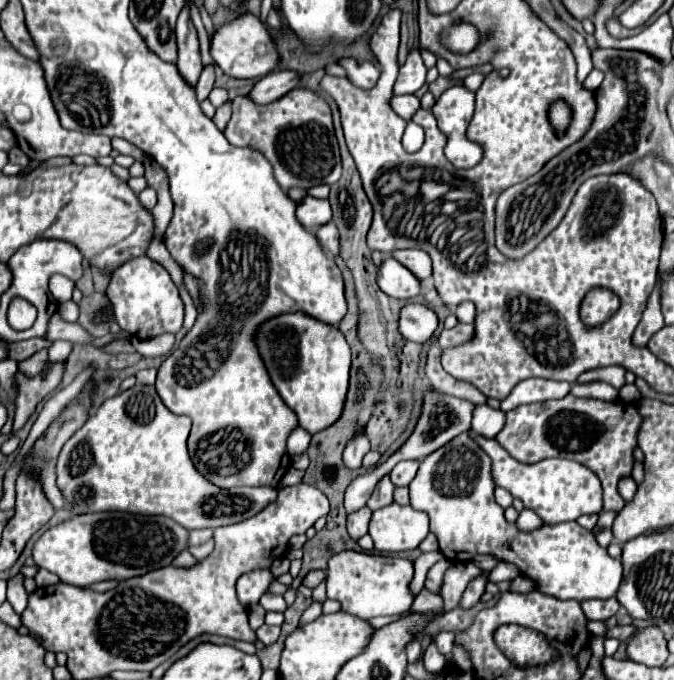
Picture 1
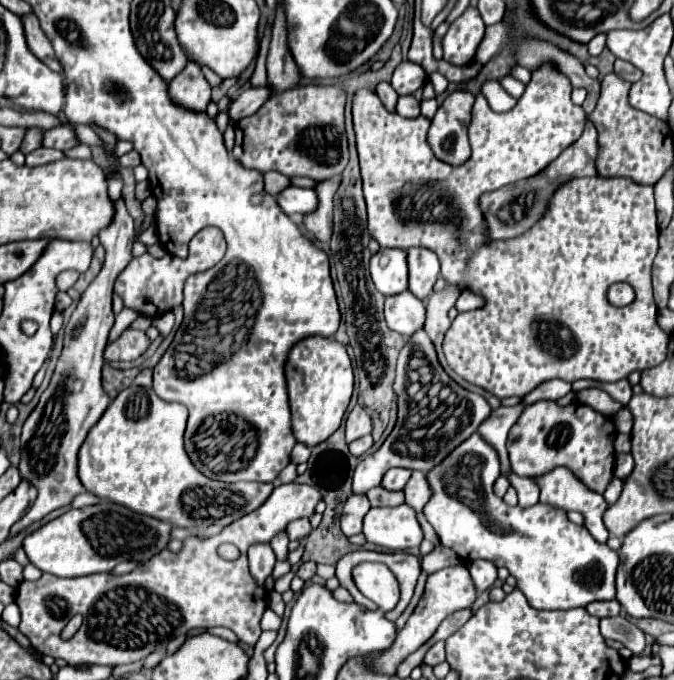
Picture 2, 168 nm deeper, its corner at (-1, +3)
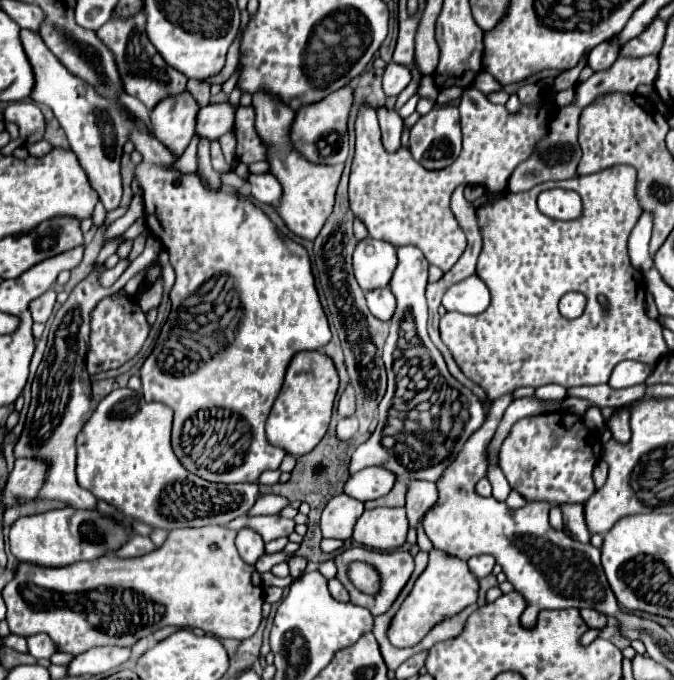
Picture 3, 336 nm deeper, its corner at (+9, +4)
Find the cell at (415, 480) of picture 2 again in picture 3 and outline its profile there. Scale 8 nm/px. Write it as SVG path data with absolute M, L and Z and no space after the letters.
M412 480L408 482L408 500L406 500L406 512L410 526L416 528L418 518L438 500L438 488L432 482Z

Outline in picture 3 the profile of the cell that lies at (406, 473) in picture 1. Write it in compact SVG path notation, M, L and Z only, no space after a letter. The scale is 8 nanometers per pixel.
M370 466L364 468L356 474L352 474L346 484L344 484L344 494L354 496L360 502L368 502L368 500L376 500L384 494L390 492L390 488L394 486L396 476L392 476L392 472L388 472L386 468L380 466Z

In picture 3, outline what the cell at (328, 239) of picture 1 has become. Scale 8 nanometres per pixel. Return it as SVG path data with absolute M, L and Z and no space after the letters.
M256 92L252 106L256 112L256 132L260 140L268 144L266 162L270 166L272 176L276 176L276 180L282 184L282 198L276 204L276 212L280 214L284 224L295 236L314 241L314 238L320 234L320 228L332 214L336 188L338 188L344 164L336 164L336 166L308 164L308 160L304 160L304 156L300 156L300 152L296 152L292 144L288 144L288 128L292 128L294 112L286 104L280 104L274 96Z

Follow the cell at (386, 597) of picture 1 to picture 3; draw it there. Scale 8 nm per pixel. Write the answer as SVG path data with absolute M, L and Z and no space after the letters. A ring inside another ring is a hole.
M350 548L350 550L344 550L342 554L338 554L334 560L336 560L336 566L338 566L338 576L336 576L336 578L338 578L338 580L344 584L344 588L350 592L350 602L368 608L374 616L384 614L384 612L392 606L392 602L396 600L396 596L400 594L400 590L406 586L408 578L410 578L412 572L414 572L414 558L412 558L410 552L404 552L404 550L378 552L378 550L370 550L370 548ZM352 562L366 562L366 564L372 564L372 566L378 570L378 574L380 574L380 590L378 590L376 594L370 596L370 594L360 592L358 588L354 588L354 584L352 584L350 578L348 578L348 566L350 566Z

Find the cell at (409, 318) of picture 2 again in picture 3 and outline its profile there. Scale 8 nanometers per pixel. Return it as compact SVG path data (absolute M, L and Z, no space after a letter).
M376 288L376 290L370 290L366 292L366 300L368 300L368 308L370 312L388 322L396 310L396 300L394 300L394 294L390 292L390 288Z

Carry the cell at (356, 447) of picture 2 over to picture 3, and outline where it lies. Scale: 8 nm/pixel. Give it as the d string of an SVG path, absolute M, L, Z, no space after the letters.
M350 416L348 420L338 420L336 434L340 440L350 440L356 432L358 432L358 420L354 416Z

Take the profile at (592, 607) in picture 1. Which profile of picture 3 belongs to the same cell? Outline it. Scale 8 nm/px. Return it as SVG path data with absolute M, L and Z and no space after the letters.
M582 610L580 614L582 614L584 622L586 622L590 628L594 628L594 630L602 630L602 628L608 624L608 618L606 618L604 614L596 612L596 610Z

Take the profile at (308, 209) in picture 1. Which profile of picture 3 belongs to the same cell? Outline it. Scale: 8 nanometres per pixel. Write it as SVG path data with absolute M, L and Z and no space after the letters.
M248 174L248 182L252 186L252 196L258 202L274 204L282 196L282 186L272 174Z

